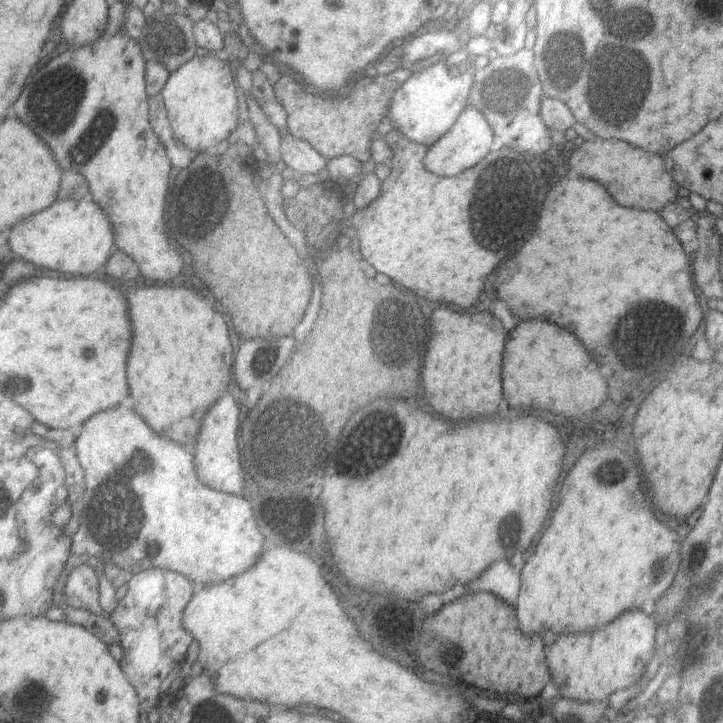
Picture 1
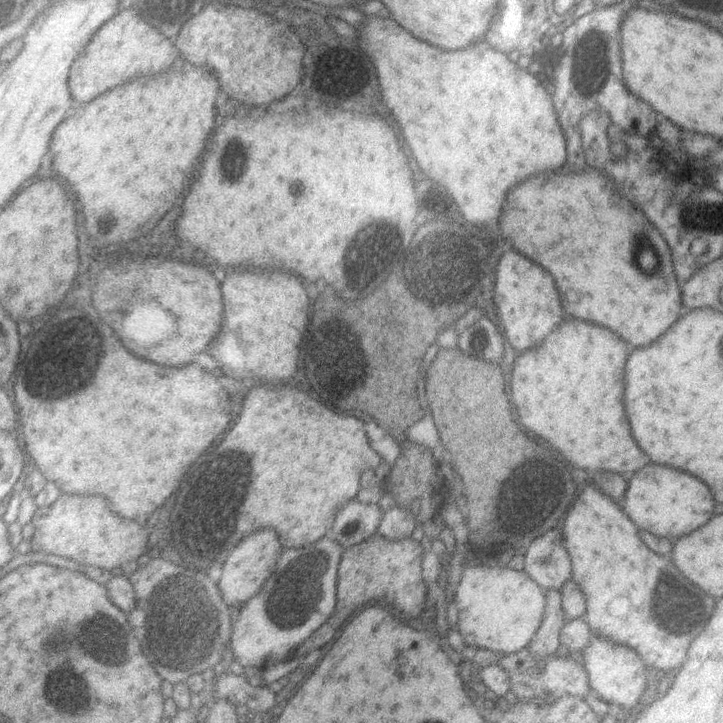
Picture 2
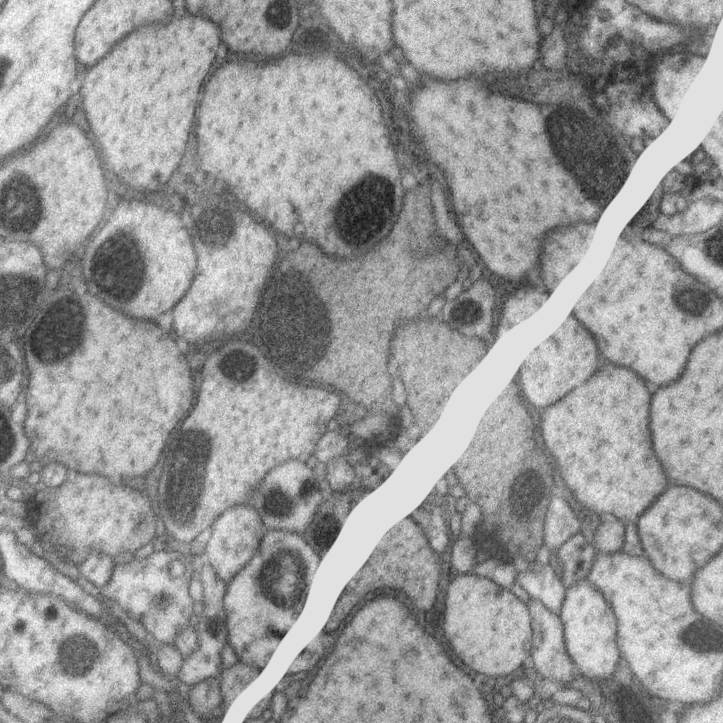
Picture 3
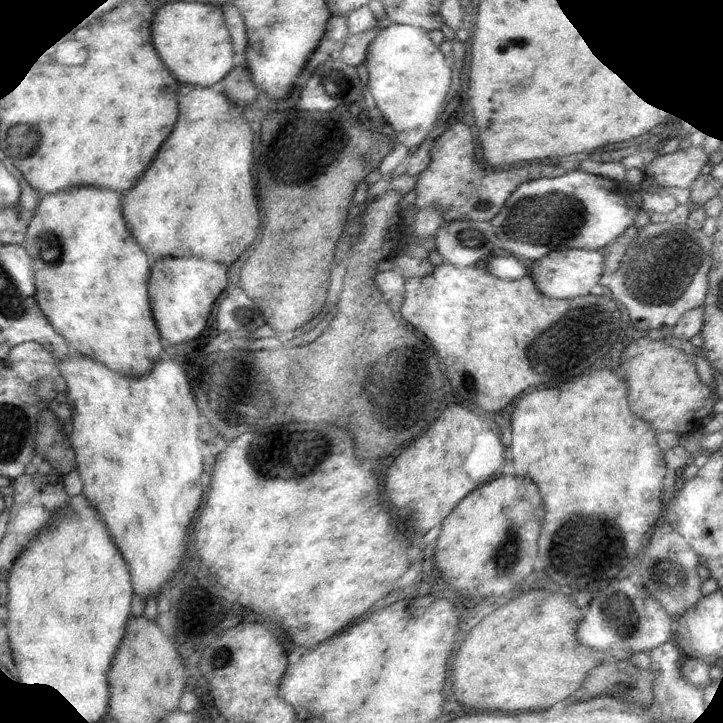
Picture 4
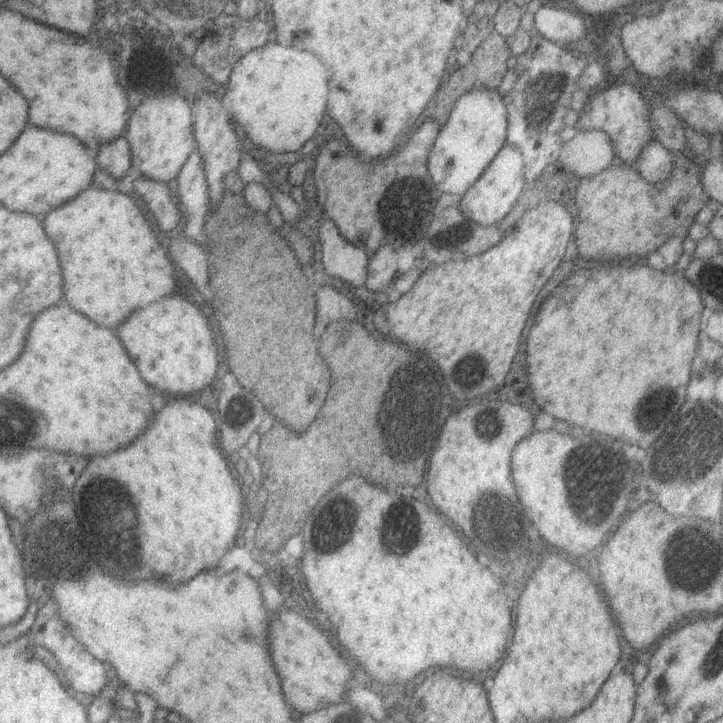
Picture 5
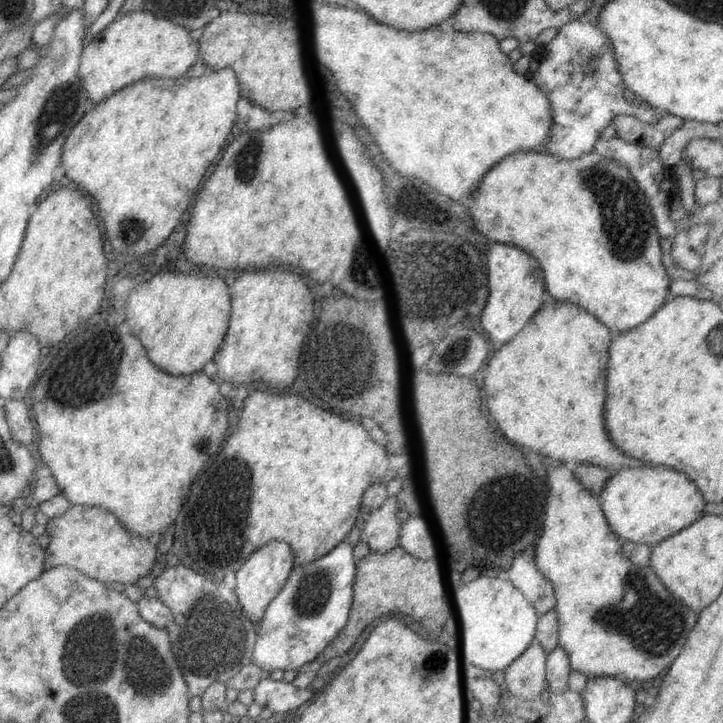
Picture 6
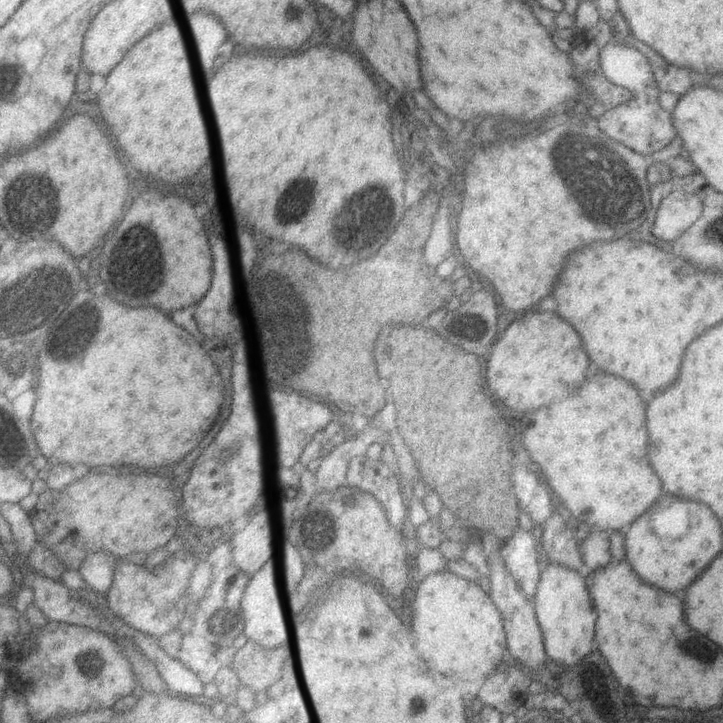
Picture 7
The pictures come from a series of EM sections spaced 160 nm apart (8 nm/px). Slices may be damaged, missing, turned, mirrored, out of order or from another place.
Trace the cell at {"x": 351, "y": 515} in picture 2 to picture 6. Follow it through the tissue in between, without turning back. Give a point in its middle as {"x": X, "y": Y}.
{"x": 381, "y": 531}

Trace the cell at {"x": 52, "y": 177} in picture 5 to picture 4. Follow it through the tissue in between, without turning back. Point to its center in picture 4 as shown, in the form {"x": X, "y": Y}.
{"x": 192, "y": 37}

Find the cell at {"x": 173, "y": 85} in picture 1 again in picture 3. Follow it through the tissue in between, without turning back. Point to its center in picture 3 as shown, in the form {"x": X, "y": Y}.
{"x": 490, "y": 630}

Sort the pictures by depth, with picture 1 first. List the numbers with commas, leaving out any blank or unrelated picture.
1, 6, 2, 4, 3, 7, 5

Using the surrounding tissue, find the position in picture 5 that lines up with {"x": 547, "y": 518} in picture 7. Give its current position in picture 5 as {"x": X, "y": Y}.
{"x": 166, "y": 204}

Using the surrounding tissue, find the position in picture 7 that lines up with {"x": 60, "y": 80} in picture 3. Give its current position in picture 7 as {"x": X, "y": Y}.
{"x": 67, "y": 96}

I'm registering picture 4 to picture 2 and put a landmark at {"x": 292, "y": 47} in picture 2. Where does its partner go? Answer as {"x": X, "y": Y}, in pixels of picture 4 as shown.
{"x": 224, "y": 649}

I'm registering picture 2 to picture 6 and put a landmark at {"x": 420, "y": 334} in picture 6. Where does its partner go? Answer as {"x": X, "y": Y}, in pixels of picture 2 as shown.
{"x": 442, "y": 326}

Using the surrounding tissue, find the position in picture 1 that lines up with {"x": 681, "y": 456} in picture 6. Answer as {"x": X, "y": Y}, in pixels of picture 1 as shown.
{"x": 34, "y": 282}

